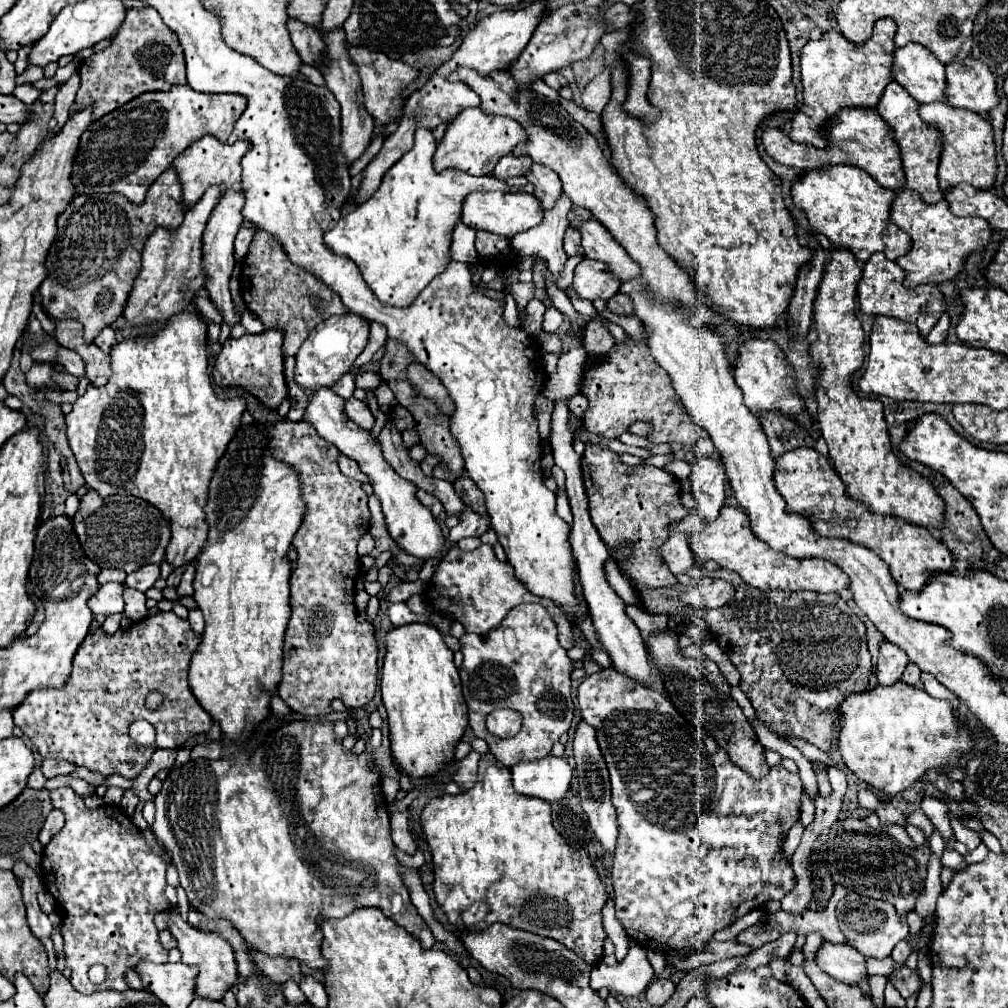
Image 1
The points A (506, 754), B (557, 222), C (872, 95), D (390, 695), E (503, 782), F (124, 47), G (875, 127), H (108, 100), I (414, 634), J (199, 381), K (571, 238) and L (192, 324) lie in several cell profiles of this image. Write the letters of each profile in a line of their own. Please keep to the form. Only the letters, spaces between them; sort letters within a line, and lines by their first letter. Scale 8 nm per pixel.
A
B
C
D I
E
F H
G
J L
K

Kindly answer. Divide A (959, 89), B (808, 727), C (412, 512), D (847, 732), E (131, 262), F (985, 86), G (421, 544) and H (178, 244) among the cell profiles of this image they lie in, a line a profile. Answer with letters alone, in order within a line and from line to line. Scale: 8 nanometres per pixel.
A F
B
C G
D
E
H

